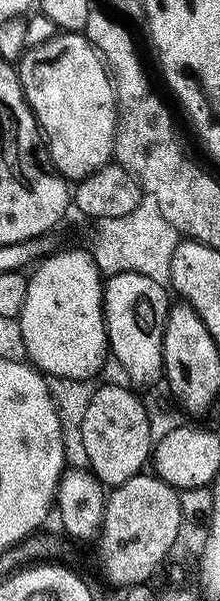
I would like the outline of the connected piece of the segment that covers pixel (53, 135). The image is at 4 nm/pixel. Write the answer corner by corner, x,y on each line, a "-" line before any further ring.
61,31
47,43
26,48
19,58
16,71
25,98
47,140
50,160
62,177
76,183
99,167
110,164
113,157
113,140
117,134
117,95
113,91
109,70
99,50
86,39
84,32

